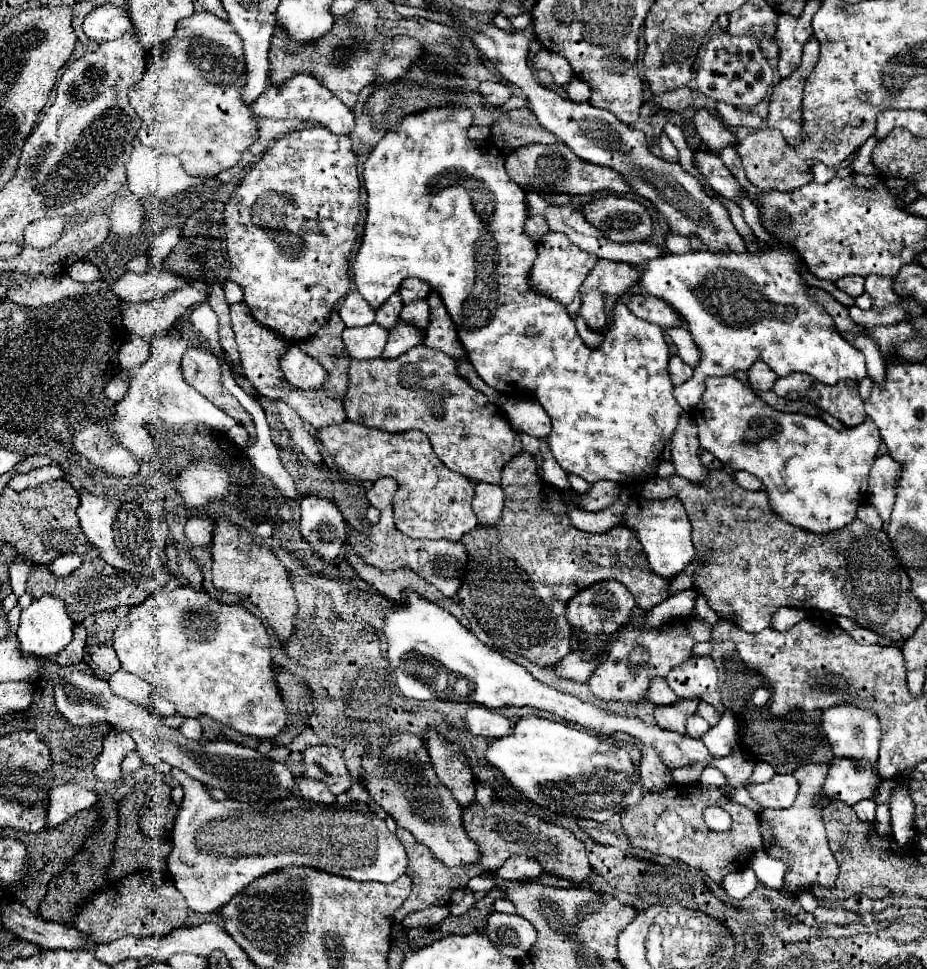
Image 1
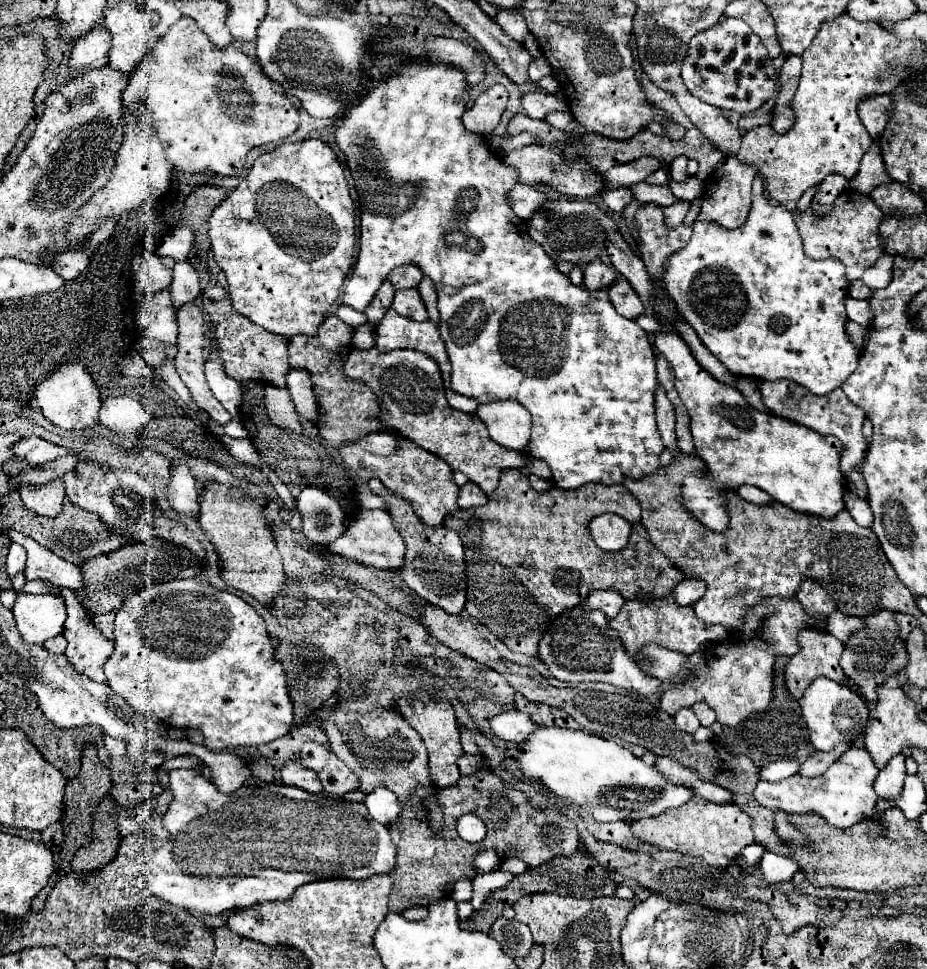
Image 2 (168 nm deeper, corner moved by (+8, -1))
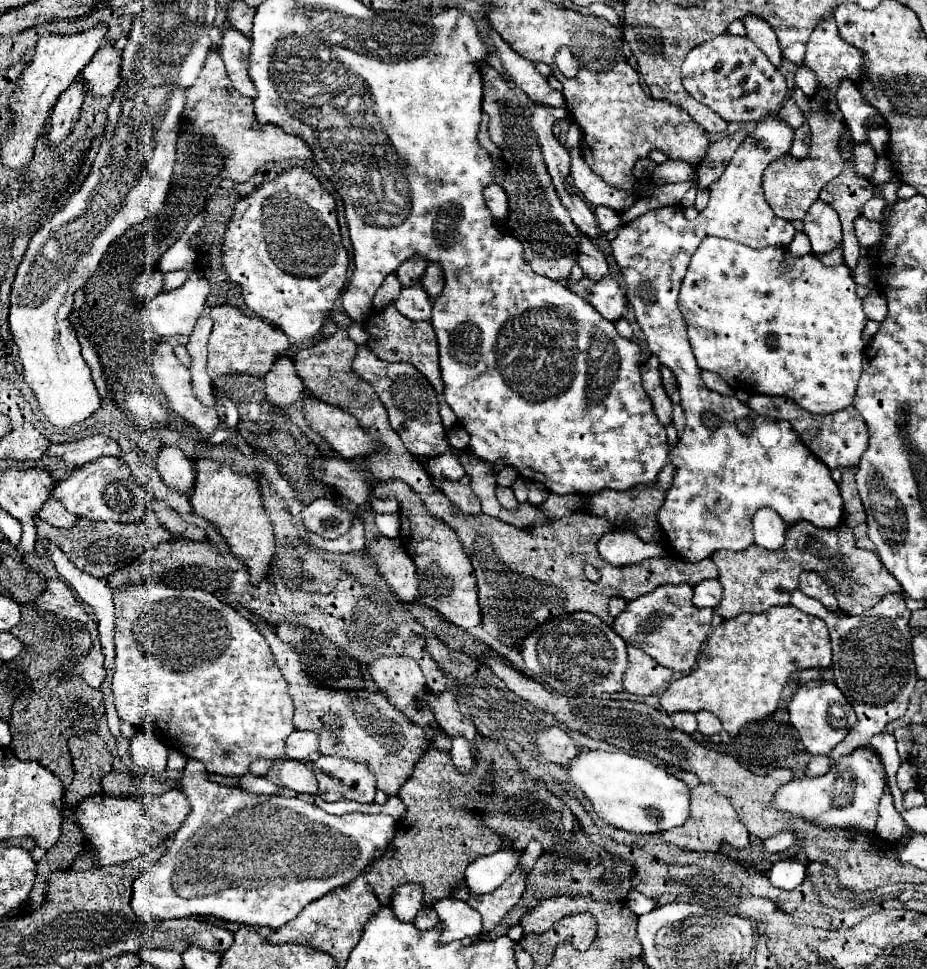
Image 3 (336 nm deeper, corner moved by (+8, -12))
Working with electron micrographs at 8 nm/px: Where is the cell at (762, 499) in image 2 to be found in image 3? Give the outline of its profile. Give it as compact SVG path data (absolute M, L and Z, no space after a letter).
M760 509L756 511L752 523L754 523L756 545L770 549L770 551L776 551L784 545L784 533L788 525L782 521L782 517L776 511Z

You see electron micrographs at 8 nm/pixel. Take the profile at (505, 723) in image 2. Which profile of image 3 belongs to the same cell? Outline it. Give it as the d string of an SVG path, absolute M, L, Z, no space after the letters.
M550 727L542 731L538 735L536 749L544 759L548 759L550 763L562 765L562 767L566 767L568 759L574 759L582 751L582 747L574 743L574 739L568 737L566 731L562 731L560 727Z

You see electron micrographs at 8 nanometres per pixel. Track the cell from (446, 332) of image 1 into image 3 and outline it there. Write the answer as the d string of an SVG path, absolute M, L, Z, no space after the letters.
M430 263L420 279L422 287L426 289L426 293L430 295L430 299L434 301L440 293L442 293L442 285L444 285L444 279L442 279L442 267L438 263Z

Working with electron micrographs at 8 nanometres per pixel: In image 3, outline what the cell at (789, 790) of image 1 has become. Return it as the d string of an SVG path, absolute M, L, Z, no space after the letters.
M860 747L852 751L852 755L840 759L840 763L832 765L826 775L814 779L794 779L776 793L774 801L776 809L802 815L820 827L842 827L872 833L878 819L878 803L886 787L888 779L882 757L868 747Z

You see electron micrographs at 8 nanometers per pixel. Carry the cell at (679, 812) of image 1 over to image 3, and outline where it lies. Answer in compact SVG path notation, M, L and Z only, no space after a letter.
M700 783L698 787L692 789L692 803L690 803L690 819L670 831L662 833L662 839L666 843L674 843L678 847L684 849L692 849L692 851L718 851L720 843L726 841L728 845L736 847L736 849L744 849L750 839L748 839L748 831L746 827L740 823L736 811L732 809L730 801L722 795L718 795L712 787Z

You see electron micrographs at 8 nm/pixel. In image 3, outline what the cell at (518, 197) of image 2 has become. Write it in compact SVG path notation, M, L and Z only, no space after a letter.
M490 183L488 187L484 187L484 201L496 219L508 217L508 199L506 199L506 193L502 191L500 185Z

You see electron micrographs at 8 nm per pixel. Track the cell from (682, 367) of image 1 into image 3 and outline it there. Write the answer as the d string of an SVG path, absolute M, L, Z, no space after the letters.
M662 367L660 371L662 371L662 383L664 383L666 393L670 395L670 399L672 399L674 403L678 403L678 401L680 401L680 393L678 393L678 383L676 383L676 377L672 375L672 371L670 371L668 367Z

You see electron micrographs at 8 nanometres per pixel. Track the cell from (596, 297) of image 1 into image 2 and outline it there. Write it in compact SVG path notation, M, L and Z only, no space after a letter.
M594 260L584 270L584 288L588 292L600 292L610 288L610 284L616 280L616 272L602 264L602 260Z

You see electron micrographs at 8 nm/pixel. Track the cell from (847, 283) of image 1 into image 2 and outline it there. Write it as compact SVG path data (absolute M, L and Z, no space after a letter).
M854 280L854 282L850 282L850 286L848 286L848 296L850 296L850 298L866 300L870 294L872 294L872 290L870 290L862 280Z

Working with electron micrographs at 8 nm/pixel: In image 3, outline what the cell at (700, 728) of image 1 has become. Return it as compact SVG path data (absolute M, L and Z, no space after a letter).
M682 711L682 713L674 713L670 717L674 721L674 727L692 735L696 731L696 715L694 713L688 713L688 711Z

